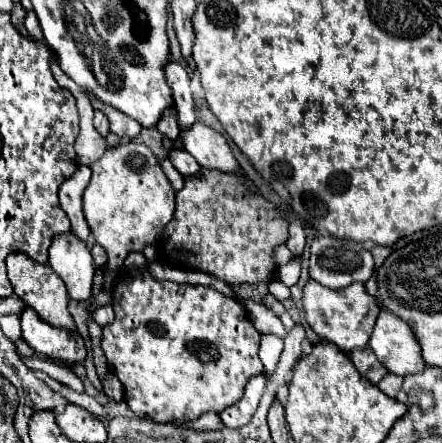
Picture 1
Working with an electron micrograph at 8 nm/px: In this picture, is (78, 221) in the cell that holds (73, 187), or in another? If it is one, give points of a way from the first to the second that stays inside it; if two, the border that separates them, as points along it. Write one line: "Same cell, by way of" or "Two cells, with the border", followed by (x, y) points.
Same cell, by way of (75, 204)

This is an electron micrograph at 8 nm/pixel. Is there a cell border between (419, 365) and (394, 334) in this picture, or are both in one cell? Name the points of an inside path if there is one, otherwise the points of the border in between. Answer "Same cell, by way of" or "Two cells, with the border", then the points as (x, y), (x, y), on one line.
Same cell, by way of (409, 347)

